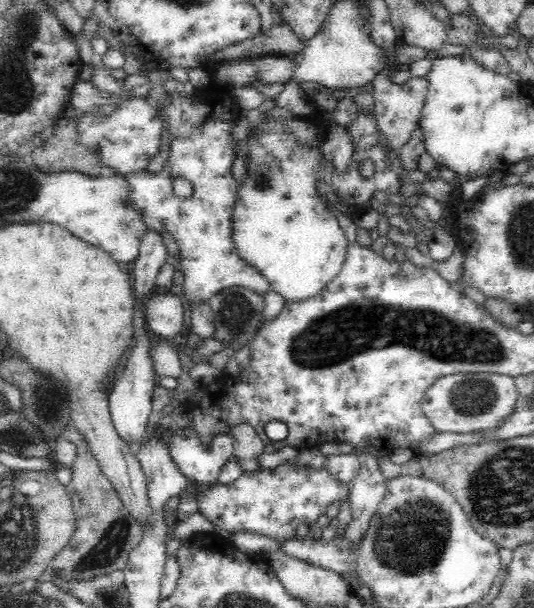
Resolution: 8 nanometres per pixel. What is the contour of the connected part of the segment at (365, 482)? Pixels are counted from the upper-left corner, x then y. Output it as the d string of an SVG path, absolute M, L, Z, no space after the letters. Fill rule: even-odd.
M357 451L360 473L348 483L348 502L352 520L345 526L347 540L357 543L367 533L380 501L387 493L387 479L379 470L378 460L369 453Z

